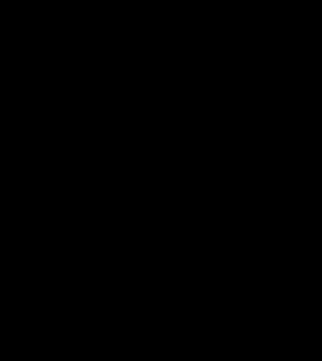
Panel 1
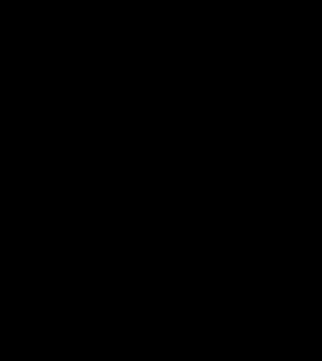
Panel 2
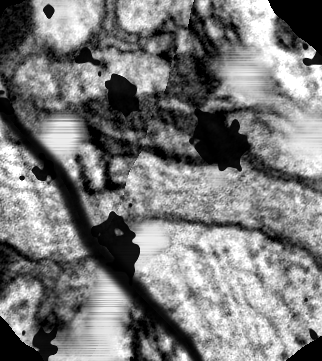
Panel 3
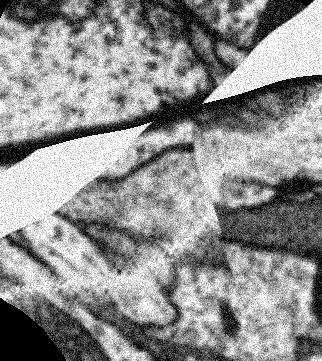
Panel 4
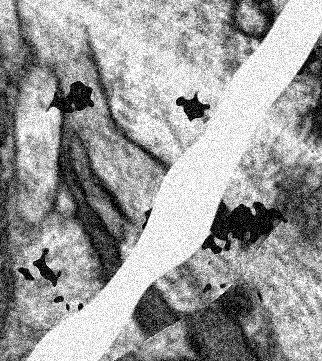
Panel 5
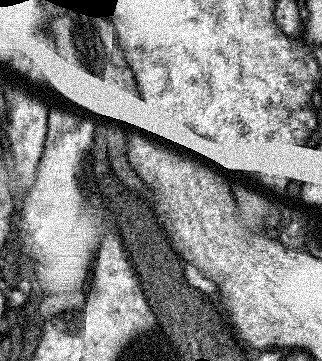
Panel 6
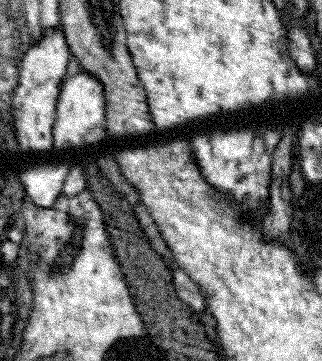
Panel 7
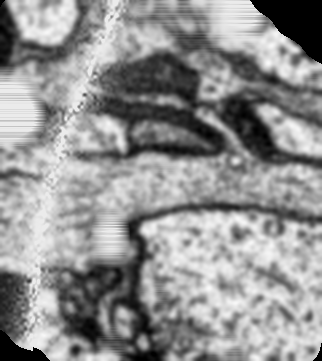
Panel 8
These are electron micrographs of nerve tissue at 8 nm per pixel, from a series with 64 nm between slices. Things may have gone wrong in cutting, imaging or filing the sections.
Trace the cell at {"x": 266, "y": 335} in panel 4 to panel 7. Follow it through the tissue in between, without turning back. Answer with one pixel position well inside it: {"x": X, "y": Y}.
{"x": 82, "y": 312}

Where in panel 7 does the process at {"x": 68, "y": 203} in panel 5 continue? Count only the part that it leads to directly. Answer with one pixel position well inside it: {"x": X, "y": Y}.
{"x": 75, "y": 183}

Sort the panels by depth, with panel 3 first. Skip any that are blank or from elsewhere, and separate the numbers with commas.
3, 8, 5, 4, 7, 6

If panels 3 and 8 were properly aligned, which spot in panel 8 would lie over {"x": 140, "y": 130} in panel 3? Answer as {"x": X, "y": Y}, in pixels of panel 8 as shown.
{"x": 150, "y": 92}

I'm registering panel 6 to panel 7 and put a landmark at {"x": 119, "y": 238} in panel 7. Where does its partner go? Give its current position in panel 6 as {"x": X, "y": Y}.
{"x": 136, "y": 242}

